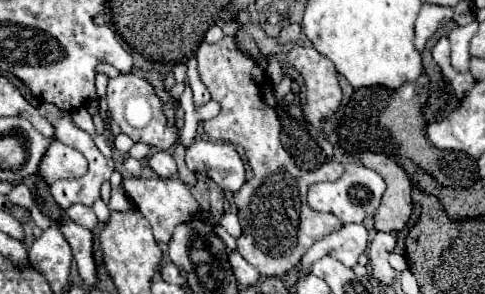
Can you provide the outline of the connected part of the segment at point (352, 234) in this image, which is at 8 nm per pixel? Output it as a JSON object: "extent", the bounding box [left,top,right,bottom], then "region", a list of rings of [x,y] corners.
{"extent":[302,225,368,273],"region":[[[344,225],[340,231],[326,235],[324,239],[316,241],[302,257],[302,271],[308,273],[312,265],[324,257],[332,255],[346,267],[354,267],[358,263],[358,257],[364,253],[368,245],[368,231],[364,225]]]}

